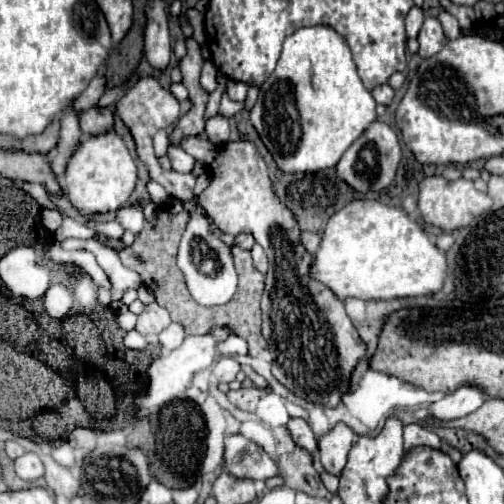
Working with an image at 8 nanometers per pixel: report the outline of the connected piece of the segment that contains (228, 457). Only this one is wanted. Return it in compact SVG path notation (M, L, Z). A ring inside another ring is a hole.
M238 433L224 439L224 469L236 479L260 481L280 473L278 463L260 445Z

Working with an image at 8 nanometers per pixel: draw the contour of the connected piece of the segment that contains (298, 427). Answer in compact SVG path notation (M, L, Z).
M300 417L290 419L290 421L288 421L288 433L290 433L292 441L294 441L296 445L300 445L302 449L306 449L306 451L310 451L310 453L316 451L314 433L312 433L312 429L308 427L308 423L306 423L304 419L300 419Z

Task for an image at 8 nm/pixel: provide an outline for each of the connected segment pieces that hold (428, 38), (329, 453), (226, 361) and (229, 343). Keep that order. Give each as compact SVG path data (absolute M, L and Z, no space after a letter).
M426 17L426 19L424 19L424 27L422 27L420 35L418 35L418 43L420 43L418 55L420 55L422 59L432 57L434 53L442 51L442 47L446 45L446 41L448 41L448 39L446 39L444 33L442 33L440 21L434 19L434 17Z
M338 423L328 435L324 435L320 439L320 443L318 443L320 463L330 475L336 475L336 477L342 475L350 445L354 445L354 437L356 435L348 425Z
M222 357L222 359L214 365L212 375L216 377L218 383L230 383L230 381L236 379L238 371L240 371L240 363L238 363L236 359L232 359L232 357Z
M228 337L224 343L218 345L220 355L234 355L234 353L248 353L248 343L242 337Z

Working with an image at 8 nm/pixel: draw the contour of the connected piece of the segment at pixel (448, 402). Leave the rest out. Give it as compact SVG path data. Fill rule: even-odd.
M460 387L458 391L446 395L444 399L430 405L430 415L438 421L452 421L476 411L488 395L476 387Z

